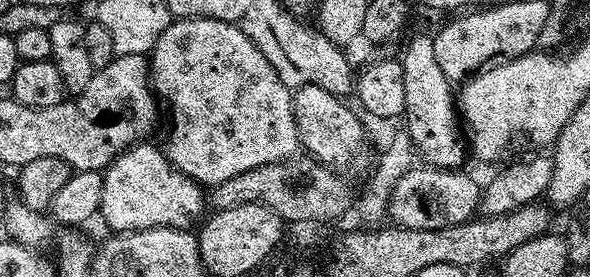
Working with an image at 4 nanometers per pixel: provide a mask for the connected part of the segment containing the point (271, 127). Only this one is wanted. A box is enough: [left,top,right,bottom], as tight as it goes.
[149,18,301,188]

